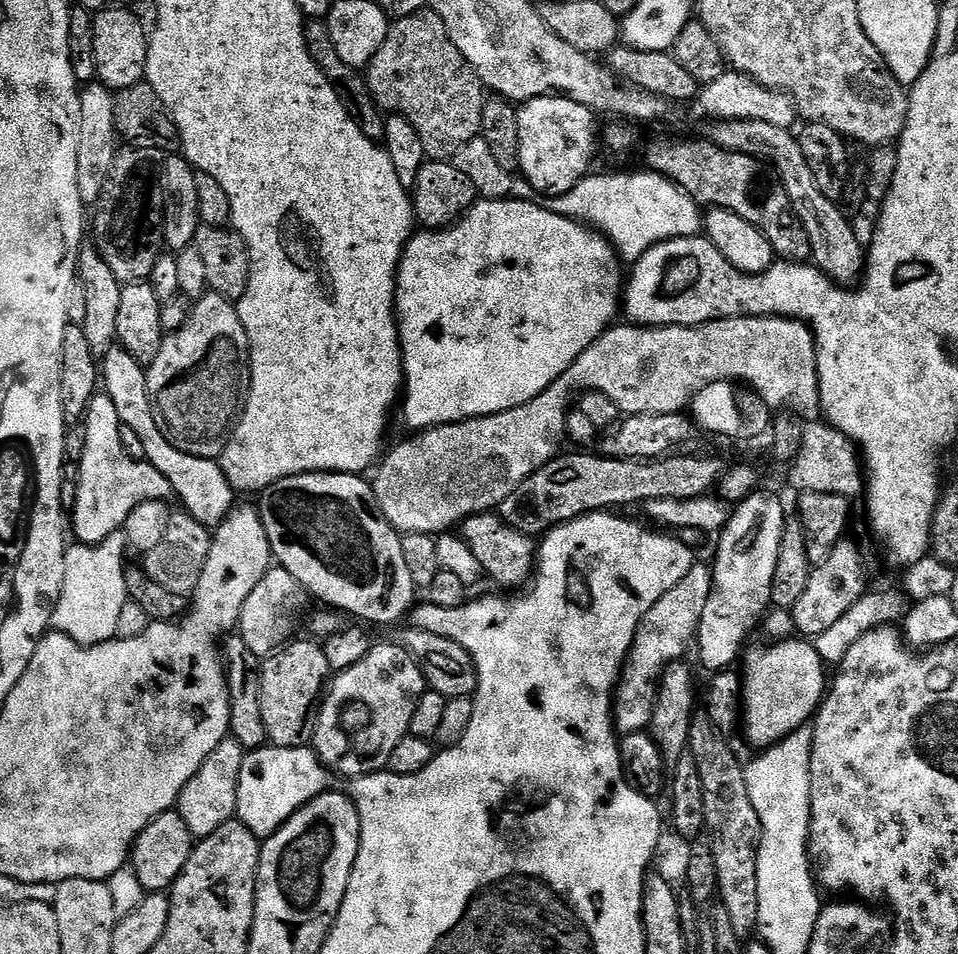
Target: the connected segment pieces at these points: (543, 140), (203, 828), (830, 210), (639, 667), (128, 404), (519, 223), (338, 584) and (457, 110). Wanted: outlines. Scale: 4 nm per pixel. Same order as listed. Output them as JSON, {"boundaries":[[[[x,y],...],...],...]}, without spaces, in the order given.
{"boundaries":[[[[539,96],[519,105],[517,120],[518,172],[541,197],[566,194],[589,174],[592,159],[596,156],[596,144],[598,148],[598,116],[591,108],[564,96]]],[[[225,738],[222,742],[218,742],[214,754],[210,754],[210,758],[202,762],[198,774],[194,774],[194,778],[190,778],[190,782],[186,782],[186,786],[180,791],[178,811],[192,837],[203,838],[214,834],[218,826],[236,816],[238,774],[242,770],[245,755],[246,750],[238,741]]],[[[721,120],[715,125],[714,143],[727,152],[741,152],[754,156],[757,160],[771,166],[780,184],[786,190],[786,198],[794,206],[794,214],[802,222],[812,247],[811,263],[831,278],[833,284],[852,286],[861,279],[866,267],[866,248],[856,237],[850,221],[844,217],[841,205],[826,198],[810,174],[810,166],[802,155],[802,146],[795,131],[782,126],[770,126],[770,122],[753,120]]],[[[696,562],[686,578],[674,586],[674,590],[666,590],[666,594],[662,594],[662,598],[646,610],[646,618],[642,618],[628,656],[624,659],[624,669],[620,672],[620,683],[616,685],[612,702],[614,727],[620,736],[647,729],[654,714],[656,696],[660,692],[660,679],[670,665],[683,661],[684,655],[693,647],[702,610],[706,610],[706,602],[710,602],[711,589],[711,567],[707,563]]],[[[112,347],[102,357],[102,388],[114,402],[120,423],[130,426],[130,430],[135,430],[142,446],[146,446],[148,463],[162,474],[166,474],[166,482],[170,482],[175,499],[184,503],[181,504],[183,511],[193,516],[205,528],[215,530],[232,513],[238,493],[230,486],[226,474],[215,459],[207,460],[178,451],[164,437],[162,430],[158,430],[158,422],[154,422],[154,414],[150,410],[148,373],[145,365],[139,364],[126,349]]],[[[505,198],[502,200],[485,200],[477,199],[476,203],[452,225],[451,228],[442,228],[439,230],[420,230],[409,240],[408,245],[404,248],[404,253],[400,259],[400,265],[396,271],[396,325],[400,327],[400,349],[402,350],[402,358],[404,359],[404,390],[402,393],[402,408],[404,404],[404,420],[412,427],[412,430],[423,430],[426,428],[437,428],[443,424],[457,424],[463,420],[470,420],[473,416],[489,416],[490,414],[498,414],[502,410],[514,410],[514,406],[522,406],[526,402],[530,402],[534,398],[538,398],[538,394],[542,394],[545,390],[555,382],[559,376],[566,374],[566,370],[570,370],[570,366],[578,358],[578,354],[582,354],[582,350],[586,350],[599,338],[603,332],[607,332],[613,327],[612,320],[622,308],[622,289],[626,283],[625,273],[622,271],[622,261],[617,255],[616,250],[608,242],[600,232],[589,230],[579,220],[573,220],[570,217],[564,217],[562,214],[552,213],[543,203],[532,203],[528,200],[515,200],[513,198]]],[[[305,472],[302,476],[282,478],[259,493],[258,500],[260,500],[260,504],[258,503],[258,511],[260,521],[266,530],[266,538],[272,547],[275,563],[279,567],[285,568],[290,574],[294,574],[294,578],[303,586],[309,597],[316,599],[317,596],[324,603],[321,605],[332,610],[339,610],[341,613],[349,612],[350,615],[357,616],[360,620],[369,620],[372,624],[396,624],[403,616],[405,619],[411,613],[418,600],[418,597],[416,597],[418,596],[418,590],[414,586],[414,578],[410,578],[410,570],[406,567],[406,561],[402,554],[401,533],[397,532],[392,527],[392,523],[382,514],[371,483],[367,479],[364,481],[364,479],[363,475],[347,472]]],[[[421,10],[401,16],[391,21],[386,42],[382,42],[382,50],[374,54],[366,69],[368,89],[376,99],[377,108],[388,114],[395,114],[406,118],[418,135],[422,138],[425,157],[434,160],[451,161],[452,155],[466,142],[477,139],[481,135],[482,116],[486,101],[485,85],[480,83],[476,71],[467,64],[464,56],[448,36],[442,18],[431,10]]]]}

